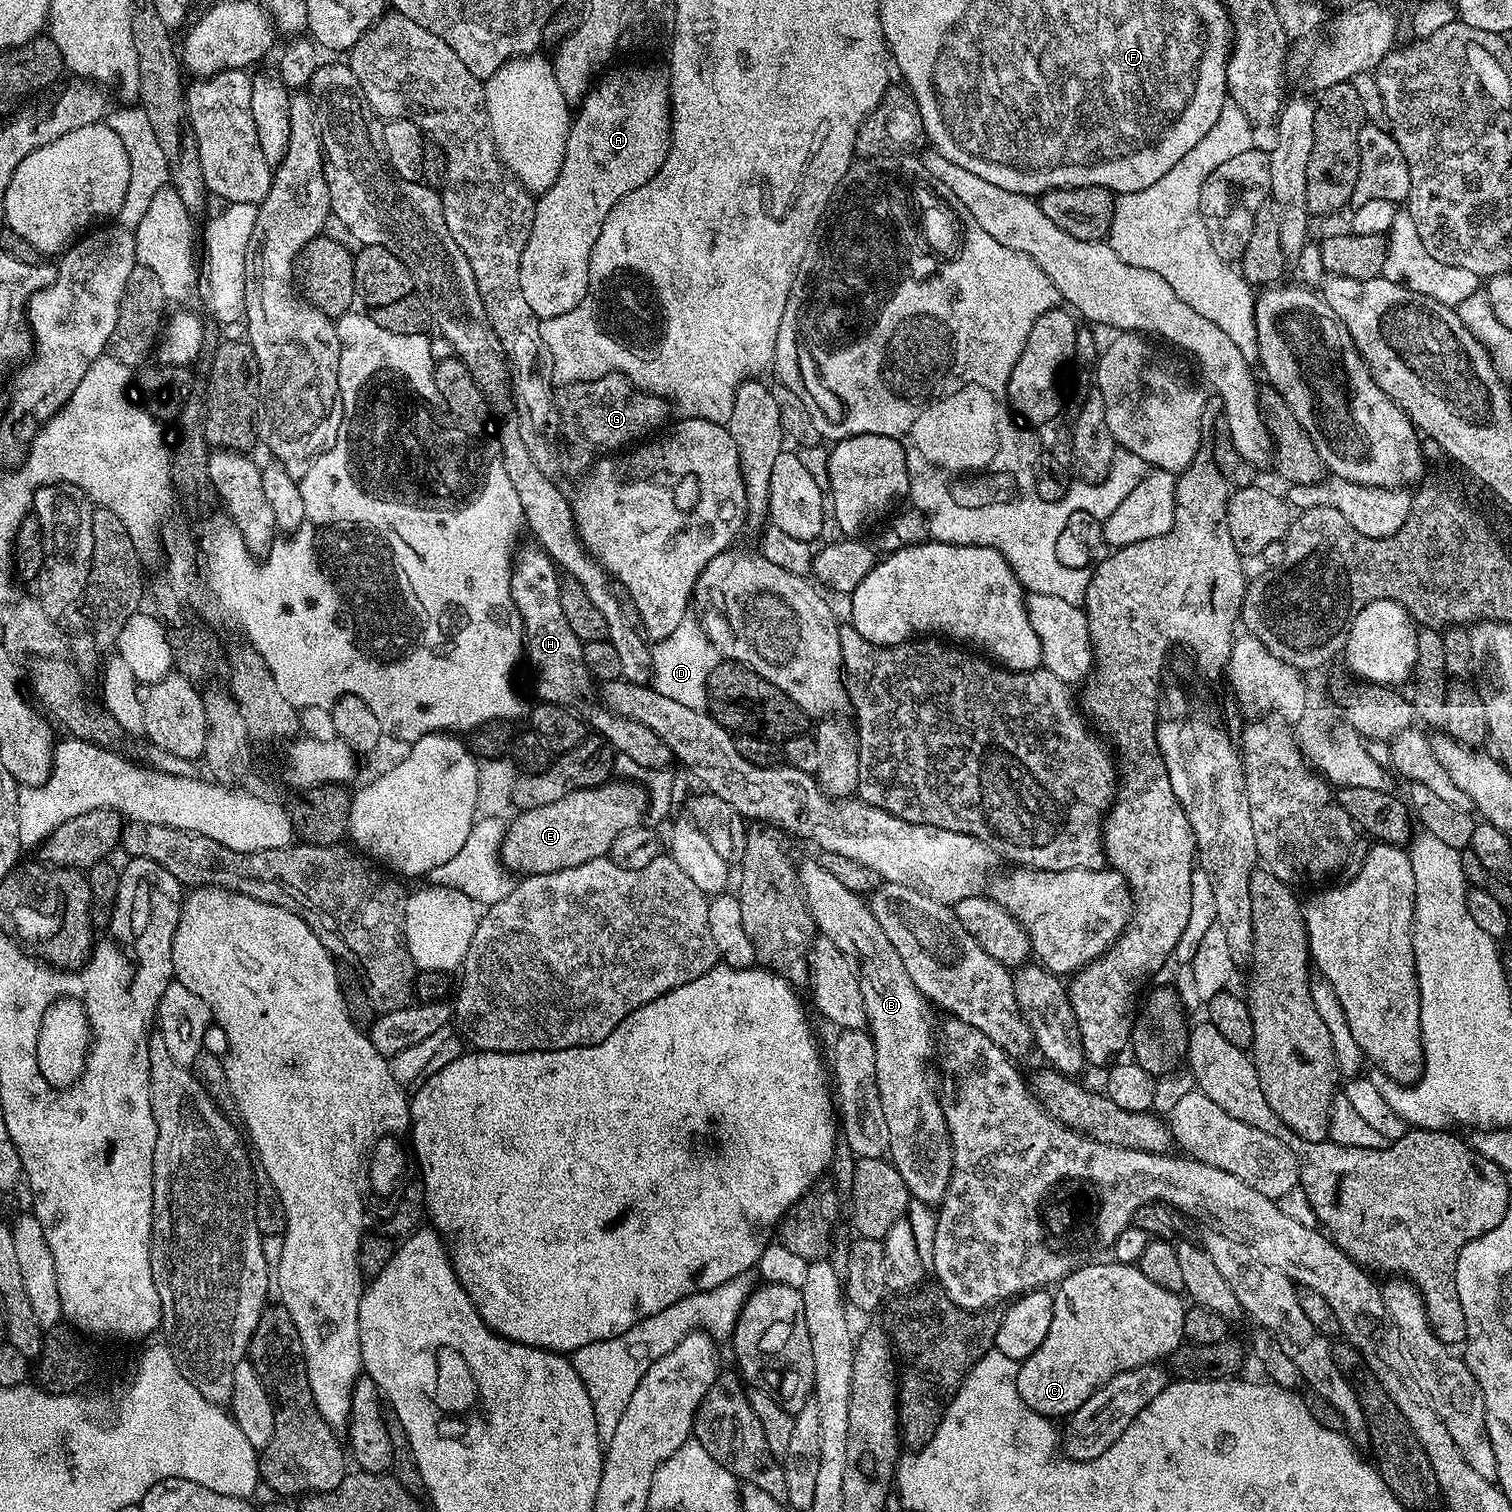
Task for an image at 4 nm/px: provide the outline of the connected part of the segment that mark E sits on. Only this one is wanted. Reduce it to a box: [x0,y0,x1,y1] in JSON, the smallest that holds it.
[500,779,646,874]

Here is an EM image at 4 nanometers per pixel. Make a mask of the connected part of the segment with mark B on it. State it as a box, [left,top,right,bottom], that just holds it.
[798,858,952,1205]

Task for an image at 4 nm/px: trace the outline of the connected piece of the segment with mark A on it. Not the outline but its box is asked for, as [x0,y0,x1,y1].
[522,68,672,321]

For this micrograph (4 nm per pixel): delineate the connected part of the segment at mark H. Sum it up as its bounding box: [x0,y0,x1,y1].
[510,547,590,705]

